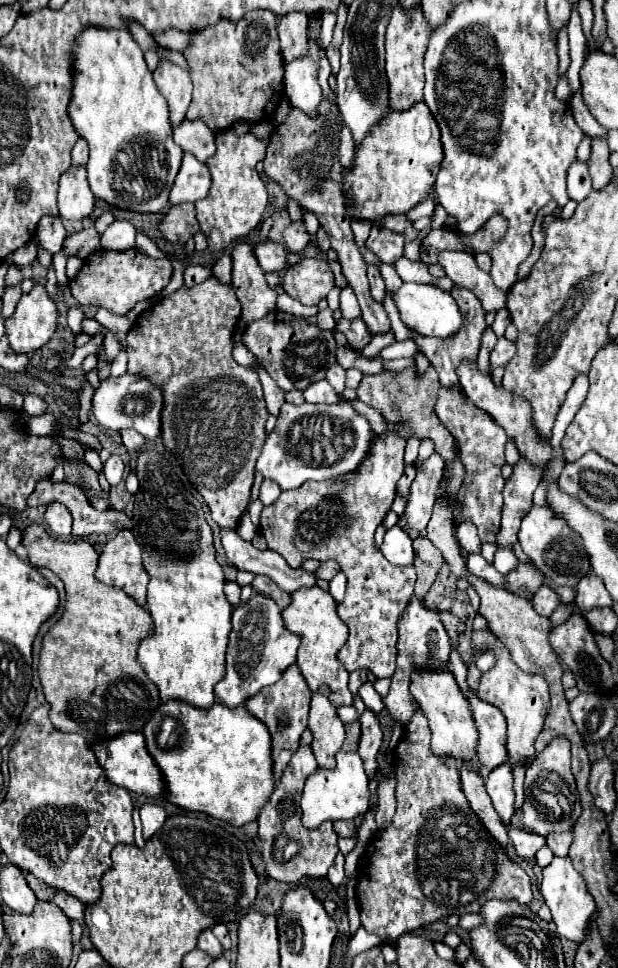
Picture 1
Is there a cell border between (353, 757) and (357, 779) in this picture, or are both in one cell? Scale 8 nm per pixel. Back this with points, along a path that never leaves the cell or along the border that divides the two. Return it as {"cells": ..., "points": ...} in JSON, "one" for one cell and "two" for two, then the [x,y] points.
{"cells":"one","points":[[356,768]]}

